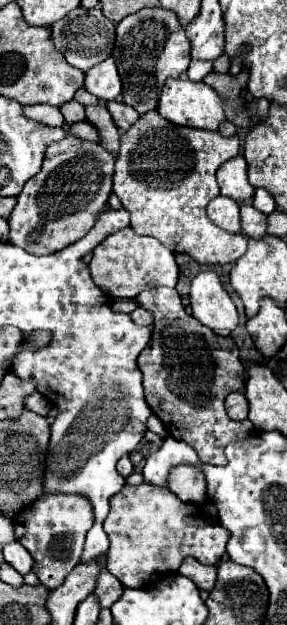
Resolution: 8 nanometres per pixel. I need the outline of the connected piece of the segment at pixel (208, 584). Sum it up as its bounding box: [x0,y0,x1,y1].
[178,558,216,590]

